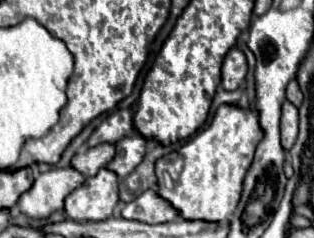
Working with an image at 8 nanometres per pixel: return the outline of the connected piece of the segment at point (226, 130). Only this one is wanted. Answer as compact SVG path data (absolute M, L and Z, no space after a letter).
M221 105L213 117L213 123L199 131L195 137L187 141L179 151L173 151L165 157L161 157L155 165L155 173L159 179L159 197L169 201L185 221L227 221L229 215L233 215L243 187L243 177L253 161L253 151L263 137L263 131L259 127L257 111L243 111L237 105Z

